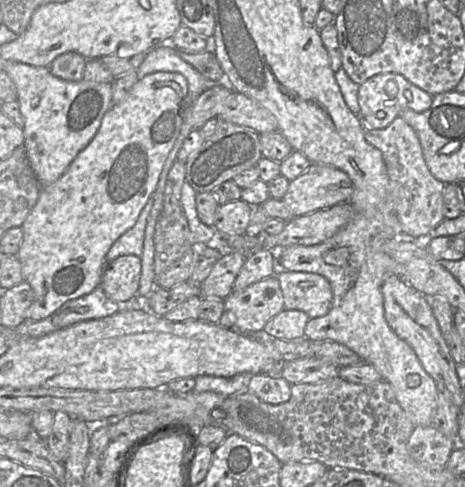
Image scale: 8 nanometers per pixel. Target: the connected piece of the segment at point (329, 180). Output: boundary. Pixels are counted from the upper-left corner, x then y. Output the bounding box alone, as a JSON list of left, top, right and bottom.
[282,163,353,217]

